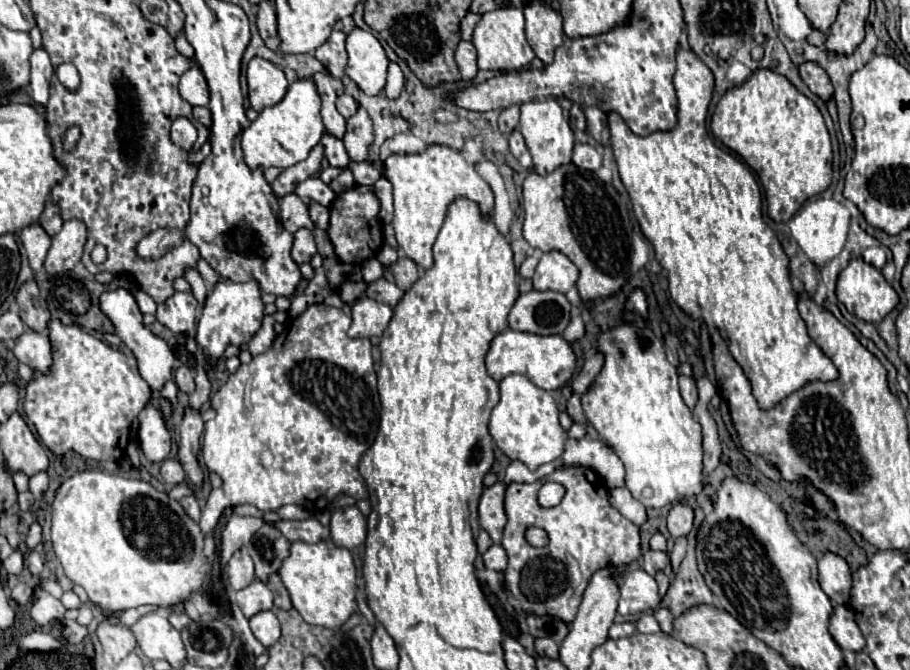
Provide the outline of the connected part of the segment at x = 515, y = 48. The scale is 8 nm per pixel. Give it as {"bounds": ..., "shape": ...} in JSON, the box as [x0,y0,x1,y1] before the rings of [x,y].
{"bounds":[472,7,534,71],"shape":[[[502,7],[502,9],[484,13],[472,33],[472,43],[478,51],[480,69],[518,71],[518,69],[528,67],[530,61],[534,59],[534,51],[524,37],[524,13],[522,9],[516,9],[516,7]]]}

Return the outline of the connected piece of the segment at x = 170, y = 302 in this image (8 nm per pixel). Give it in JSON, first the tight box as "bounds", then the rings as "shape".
{"bounds":[156,291,198,333],"shape":[[[176,291],[164,303],[158,305],[156,319],[174,333],[184,333],[196,327],[198,301],[190,291]]]}

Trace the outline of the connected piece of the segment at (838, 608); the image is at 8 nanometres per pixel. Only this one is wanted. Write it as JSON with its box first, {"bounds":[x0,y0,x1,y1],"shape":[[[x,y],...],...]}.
{"bounds":[828,605,866,653],"shape":[[[834,605],[828,631],[840,649],[852,649],[854,653],[858,653],[858,649],[864,649],[866,645],[866,641],[862,641],[858,625],[854,625],[854,617],[850,617],[850,609],[844,605]]]}

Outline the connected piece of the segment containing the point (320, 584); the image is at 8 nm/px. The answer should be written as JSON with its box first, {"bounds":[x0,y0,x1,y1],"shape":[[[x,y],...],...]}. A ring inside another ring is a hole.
{"bounds":[278,539,356,627],"shape":[[[326,539],[316,545],[292,541],[288,557],[282,561],[278,575],[290,593],[294,609],[306,623],[320,627],[340,627],[356,609],[356,567],[352,553]]]}

